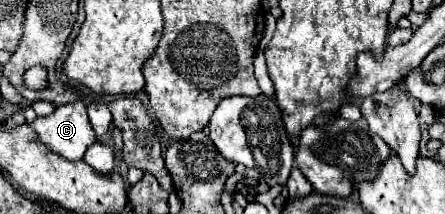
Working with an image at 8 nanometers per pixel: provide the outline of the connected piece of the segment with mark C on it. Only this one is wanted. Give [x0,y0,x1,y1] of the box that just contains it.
[26,101,96,161]

